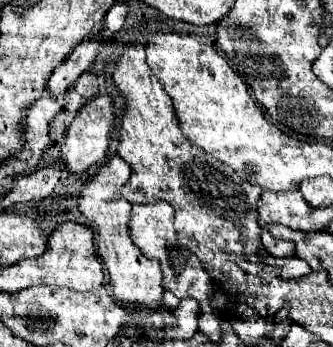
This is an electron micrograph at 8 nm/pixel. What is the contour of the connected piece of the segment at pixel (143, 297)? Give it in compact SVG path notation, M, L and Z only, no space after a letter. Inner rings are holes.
M118 155L108 157L108 161L98 169L94 179L80 193L78 211L96 225L96 233L98 233L96 251L108 273L108 285L112 287L114 301L118 301L120 305L142 305L146 309L158 311L166 315L162 329L176 327L176 319L172 317L172 311L168 311L162 301L164 289L162 289L160 265L154 259L146 259L142 251L136 249L136 245L128 237L128 219L130 219L132 205L120 193L122 185L128 179L130 179L130 165Z

